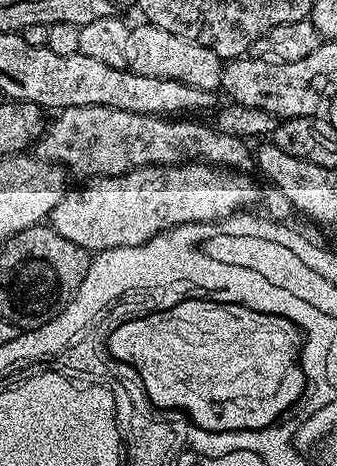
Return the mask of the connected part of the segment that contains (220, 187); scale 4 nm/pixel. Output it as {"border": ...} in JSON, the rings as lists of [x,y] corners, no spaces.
{"border":[[[191,160],[179,162],[176,166],[139,166],[115,178],[98,178],[91,181],[86,191],[67,189],[66,195],[52,208],[48,225],[64,240],[72,240],[72,244],[80,244],[80,248],[97,252],[112,248],[128,248],[136,244],[144,244],[173,226],[183,226],[193,222],[221,222],[224,218],[232,218],[235,214],[250,208],[260,198],[260,189],[250,179],[249,173],[231,170],[220,166],[211,166],[209,162]]]}

